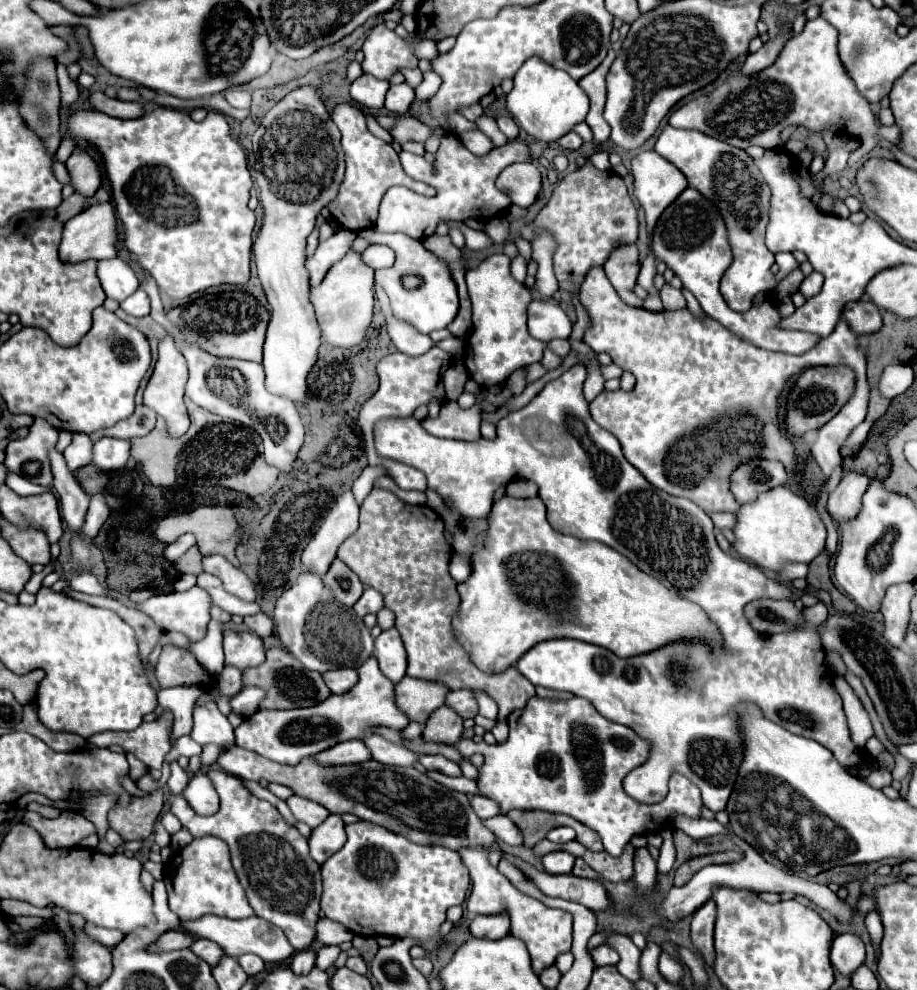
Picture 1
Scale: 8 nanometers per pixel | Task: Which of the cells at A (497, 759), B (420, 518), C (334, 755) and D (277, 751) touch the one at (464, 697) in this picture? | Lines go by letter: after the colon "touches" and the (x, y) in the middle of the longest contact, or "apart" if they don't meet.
A: apart
B: touches (461, 688)
C: apart
D: apart

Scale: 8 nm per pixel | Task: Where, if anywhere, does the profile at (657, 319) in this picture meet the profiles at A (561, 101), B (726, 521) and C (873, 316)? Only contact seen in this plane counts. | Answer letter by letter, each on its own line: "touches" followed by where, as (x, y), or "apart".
A: apart
B: touches (721, 511)
C: touches (849, 326)

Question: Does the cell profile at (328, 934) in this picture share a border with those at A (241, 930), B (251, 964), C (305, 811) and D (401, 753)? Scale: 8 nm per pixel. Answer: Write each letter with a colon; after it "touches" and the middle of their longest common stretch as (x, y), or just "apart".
A: apart
B: apart
C: apart
D: apart

